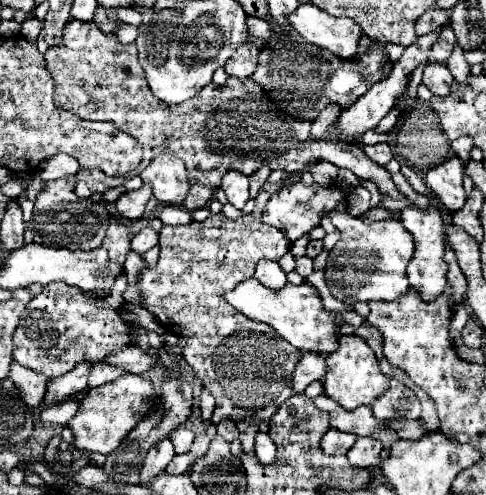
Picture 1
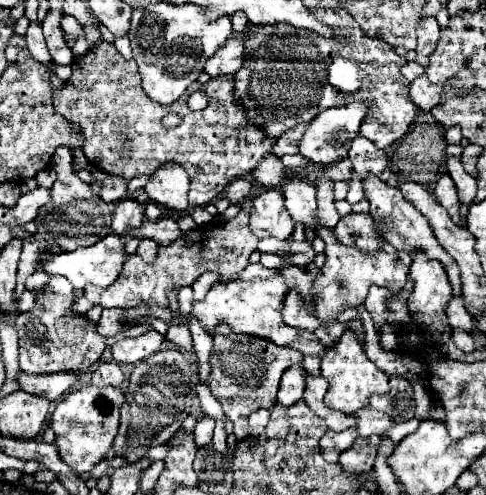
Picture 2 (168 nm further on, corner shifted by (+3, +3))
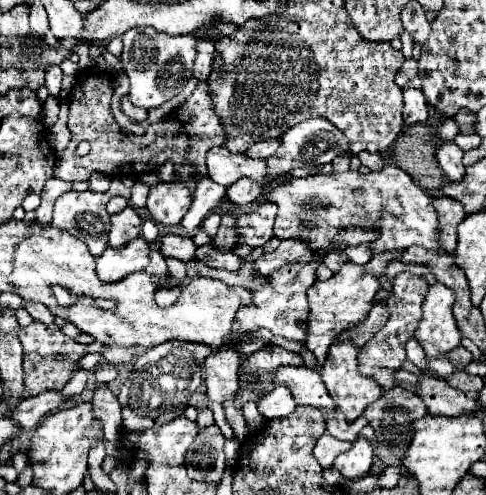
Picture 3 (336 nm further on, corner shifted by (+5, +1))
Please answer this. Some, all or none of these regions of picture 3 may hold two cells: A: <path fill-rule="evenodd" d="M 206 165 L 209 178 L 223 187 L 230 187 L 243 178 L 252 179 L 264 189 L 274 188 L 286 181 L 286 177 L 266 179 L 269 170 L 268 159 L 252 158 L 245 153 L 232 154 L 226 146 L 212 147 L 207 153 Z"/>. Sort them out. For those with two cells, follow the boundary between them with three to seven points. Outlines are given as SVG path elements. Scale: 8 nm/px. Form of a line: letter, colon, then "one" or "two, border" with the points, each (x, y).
A: one

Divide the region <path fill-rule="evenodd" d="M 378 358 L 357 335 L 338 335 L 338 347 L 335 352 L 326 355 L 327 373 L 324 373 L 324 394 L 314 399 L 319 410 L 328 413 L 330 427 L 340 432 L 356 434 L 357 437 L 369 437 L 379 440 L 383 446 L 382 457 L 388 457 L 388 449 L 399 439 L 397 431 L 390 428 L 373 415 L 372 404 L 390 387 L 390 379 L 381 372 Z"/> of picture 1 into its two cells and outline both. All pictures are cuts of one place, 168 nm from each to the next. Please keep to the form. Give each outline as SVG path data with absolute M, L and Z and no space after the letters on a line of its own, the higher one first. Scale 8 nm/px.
M339 334L337 350L326 355L327 373L324 373L322 379L324 394L348 411L362 405L372 407L377 397L382 396L390 387L390 379L381 372L377 361L375 353L363 338Z
M327 394L315 398L314 404L319 410L328 413L330 427L335 428L336 431L379 440L383 446L383 458L388 457L388 449L391 449L392 444L399 439L396 430L375 418L370 406L362 405L348 411L340 407L339 403L335 403Z

